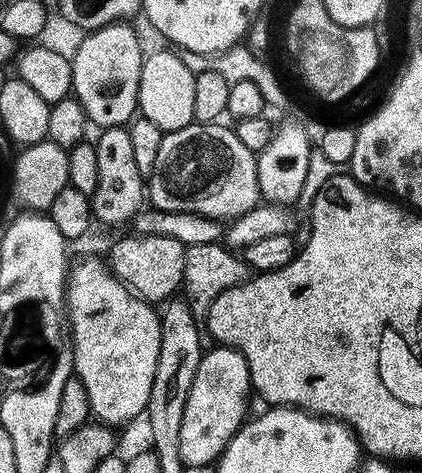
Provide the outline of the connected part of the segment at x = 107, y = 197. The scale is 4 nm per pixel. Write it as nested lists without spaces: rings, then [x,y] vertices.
[[[129,127],[103,128],[97,133],[98,140],[94,144],[97,159],[98,177],[96,177],[96,190],[92,197],[92,207],[94,209],[95,221],[102,224],[126,224],[133,221],[136,213],[142,211],[144,207],[144,173],[140,166],[136,166],[136,158],[132,155],[132,138]]]

